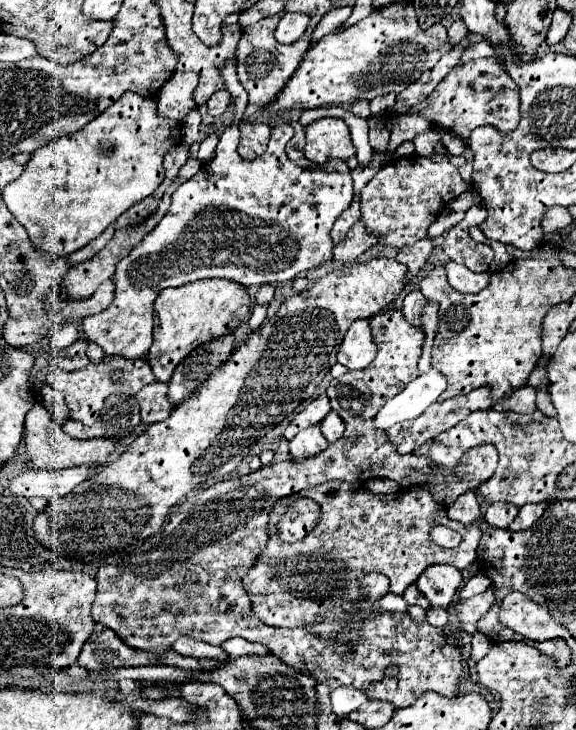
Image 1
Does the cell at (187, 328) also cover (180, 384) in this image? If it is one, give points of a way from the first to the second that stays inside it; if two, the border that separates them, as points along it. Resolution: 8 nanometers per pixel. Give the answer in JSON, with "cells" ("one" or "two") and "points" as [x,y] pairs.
{"cells":"two","points":[[168,383],[177,365],[183,359],[186,359],[187,355],[190,355],[195,349],[202,347],[205,343],[223,338],[225,335],[233,332]]}

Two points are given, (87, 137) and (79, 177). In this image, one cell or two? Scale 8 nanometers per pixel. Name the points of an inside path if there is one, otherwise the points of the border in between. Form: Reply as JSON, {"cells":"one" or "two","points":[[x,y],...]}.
{"cells":"one","points":[[91,156]]}

